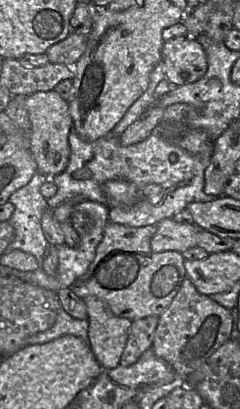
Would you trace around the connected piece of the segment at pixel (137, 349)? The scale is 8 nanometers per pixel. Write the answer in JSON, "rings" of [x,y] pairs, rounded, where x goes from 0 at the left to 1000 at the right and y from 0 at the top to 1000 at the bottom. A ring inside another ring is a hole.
{"rings":[[[617,773],[550,785],[500,878],[504,895],[558,890],[613,853],[633,848],[658,785],[663,773]]]}

